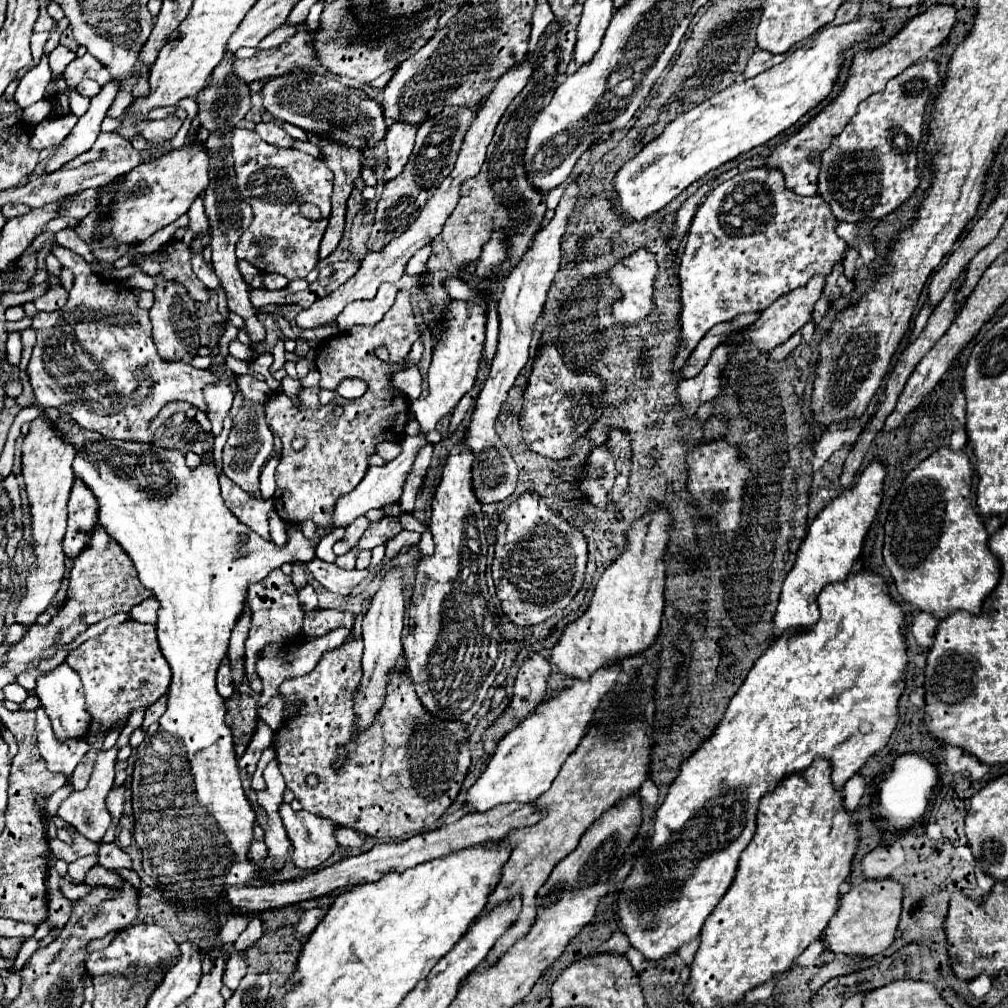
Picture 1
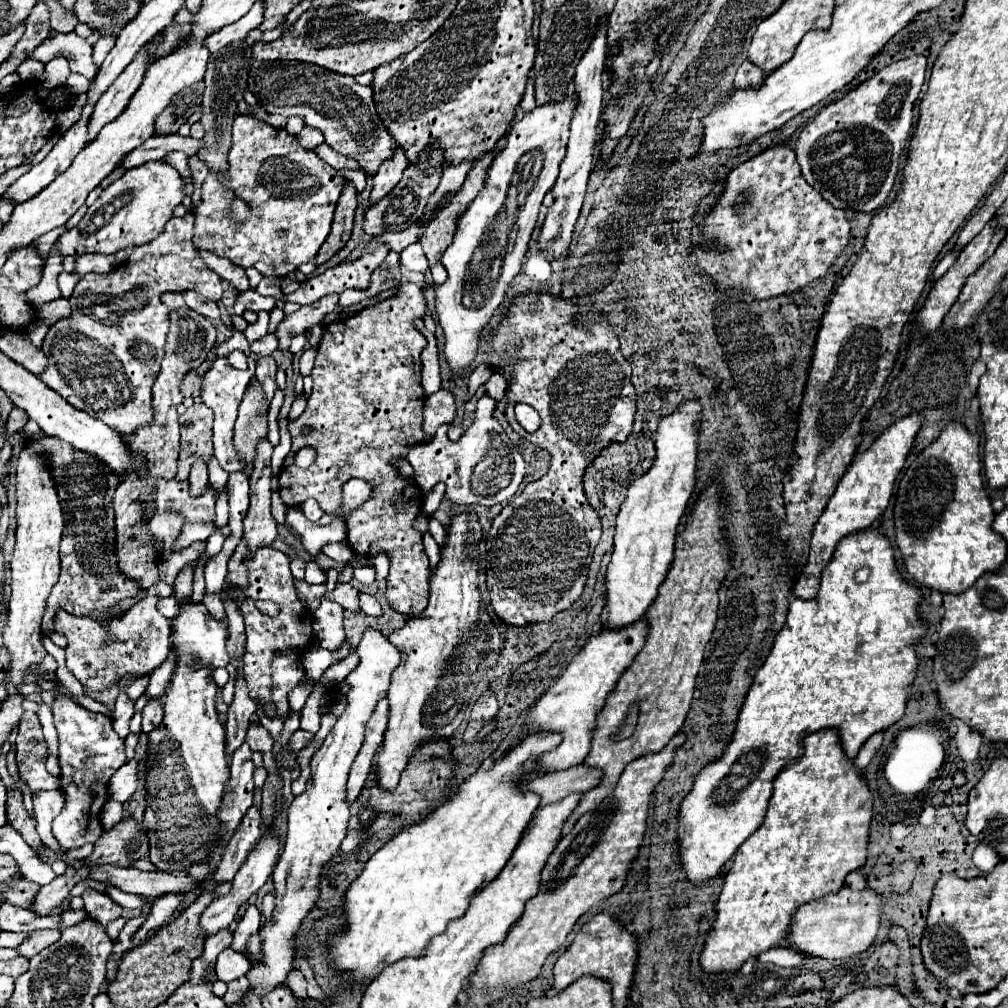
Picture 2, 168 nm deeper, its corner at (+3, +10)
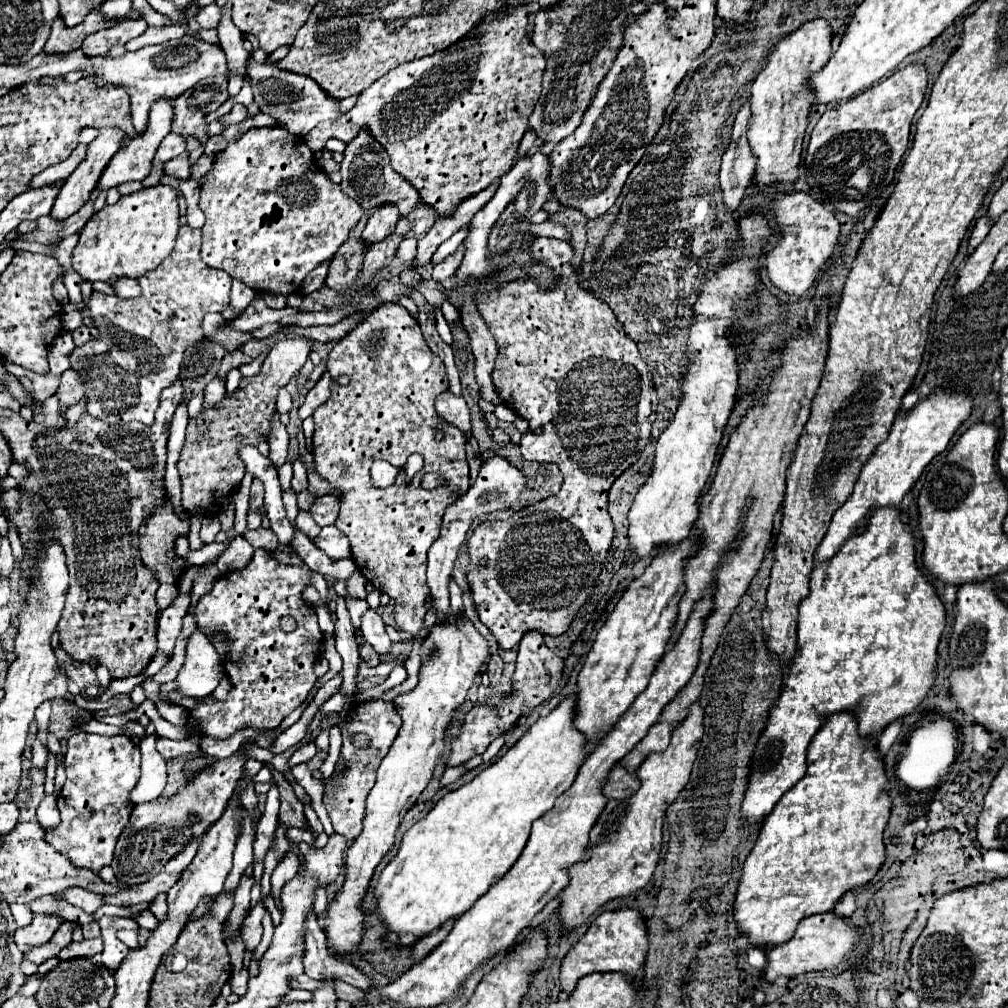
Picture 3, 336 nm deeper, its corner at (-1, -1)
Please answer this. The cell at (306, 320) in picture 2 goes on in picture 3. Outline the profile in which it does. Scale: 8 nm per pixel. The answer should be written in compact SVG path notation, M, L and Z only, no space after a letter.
M306 338L276 342L266 356L258 376L244 378L230 396L224 396L214 406L208 406L200 410L198 416L190 418L186 428L186 442L180 450L178 460L178 472L182 480L182 506L188 514L218 514L222 504L240 486L246 474L244 462L240 462L238 456L240 442L248 442L252 446L258 446L258 442L268 442L270 420L276 410L278 390L286 386L290 378L304 366L310 350L312 342Z

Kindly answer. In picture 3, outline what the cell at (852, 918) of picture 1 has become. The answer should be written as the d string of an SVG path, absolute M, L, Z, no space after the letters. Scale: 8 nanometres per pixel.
M826 912L826 914L816 914L816 916L808 916L804 918L792 940L774 946L770 950L766 950L766 958L768 964L762 972L764 980L774 982L778 976L786 976L786 978L796 978L804 972L820 972L820 970L832 970L834 966L840 964L840 960L844 960L848 956L848 952L854 948L854 944L858 942L858 934L860 928L850 926L844 918Z

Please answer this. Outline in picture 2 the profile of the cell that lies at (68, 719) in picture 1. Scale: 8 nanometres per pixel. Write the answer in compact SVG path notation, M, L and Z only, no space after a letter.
M60 689L52 691L54 703L54 725L58 731L60 747L60 789L66 793L66 807L52 823L52 833L62 845L62 849L82 847L84 843L94 843L102 835L100 827L100 809L108 801L106 785L112 773L126 763L124 739L112 729L112 719L102 713L92 713L86 707L72 701Z

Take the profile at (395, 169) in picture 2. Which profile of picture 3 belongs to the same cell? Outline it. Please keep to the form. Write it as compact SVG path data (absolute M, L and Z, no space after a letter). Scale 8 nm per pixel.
M380 206L370 218L368 218L368 224L362 232L362 242L364 246L372 246L376 242L382 242L384 238L388 238L388 234L392 234L392 230L396 228L396 222L398 222L400 214L396 210L396 206Z

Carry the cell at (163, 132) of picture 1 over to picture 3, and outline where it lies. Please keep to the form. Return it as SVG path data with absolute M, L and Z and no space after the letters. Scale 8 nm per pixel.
M214 76L208 92L198 92L198 84L174 100L174 118L172 118L172 132L182 136L192 134L198 140L204 136L206 114L218 110L230 96L226 92L228 78Z

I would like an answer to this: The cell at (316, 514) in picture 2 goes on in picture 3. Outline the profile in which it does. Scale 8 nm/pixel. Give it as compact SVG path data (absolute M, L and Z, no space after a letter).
M322 496L322 498L316 498L310 514L312 518L316 520L318 526L330 526L336 522L338 518L338 512L340 512L340 500L336 496Z

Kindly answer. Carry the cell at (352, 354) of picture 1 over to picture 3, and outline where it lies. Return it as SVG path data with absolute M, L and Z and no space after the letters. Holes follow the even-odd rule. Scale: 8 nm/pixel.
M384 302L380 304L368 318L364 318L348 336L344 336L328 356L328 368L332 376L332 396L314 412L316 432L314 432L314 464L316 472L328 480L332 486L342 490L340 496L340 516L336 520L336 528L340 528L352 546L352 558L358 570L374 584L380 592L386 592L394 602L396 626L402 632L416 634L422 628L422 620L426 616L426 552L432 542L440 536L444 510L468 490L468 462L466 462L466 436L456 426L444 422L434 408L434 400L438 394L448 390L448 374L444 362L432 354L428 348L418 320L400 304ZM338 376L348 376L350 384L340 386ZM442 430L444 438L436 440L436 432ZM410 454L420 454L424 458L424 468L412 478L408 486L404 482L406 458ZM374 460L386 460L396 466L400 472L396 482L388 488L374 488L370 476L370 464ZM426 472L440 472L448 476L448 488L424 490L422 476Z

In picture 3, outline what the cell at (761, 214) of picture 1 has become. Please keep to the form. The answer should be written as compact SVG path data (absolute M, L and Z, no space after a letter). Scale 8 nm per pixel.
M804 192L778 194L776 200L770 202L770 206L784 234L778 246L766 256L768 276L772 284L778 286L782 292L802 296L814 284L822 264L832 256L840 234L840 224L834 218L832 210L828 210L826 206L822 206L820 202L816 202L812 196Z

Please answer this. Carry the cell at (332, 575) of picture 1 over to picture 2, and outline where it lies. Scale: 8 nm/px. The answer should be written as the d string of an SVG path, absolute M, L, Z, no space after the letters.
M336 583L334 591L332 591L332 599L342 605L344 609L350 609L350 611L360 611L358 607L358 589L352 585L352 583Z

